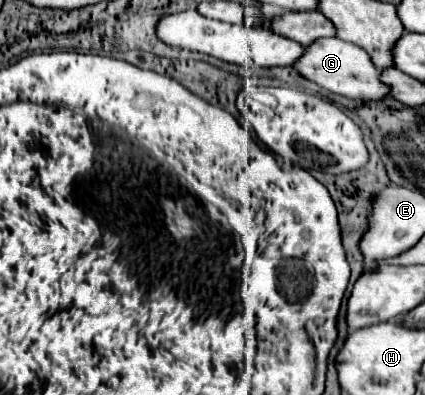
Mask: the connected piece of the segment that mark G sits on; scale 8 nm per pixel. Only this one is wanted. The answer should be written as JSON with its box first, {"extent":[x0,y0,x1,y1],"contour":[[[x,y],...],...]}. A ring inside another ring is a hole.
{"extent":[293,38,383,100],"contour":[[[325,38],[325,40],[315,40],[311,46],[307,46],[305,54],[295,62],[293,66],[301,76],[307,80],[353,100],[377,100],[377,90],[383,90],[383,82],[379,80],[379,70],[371,64],[371,58],[363,48],[343,42],[339,38]]]}

